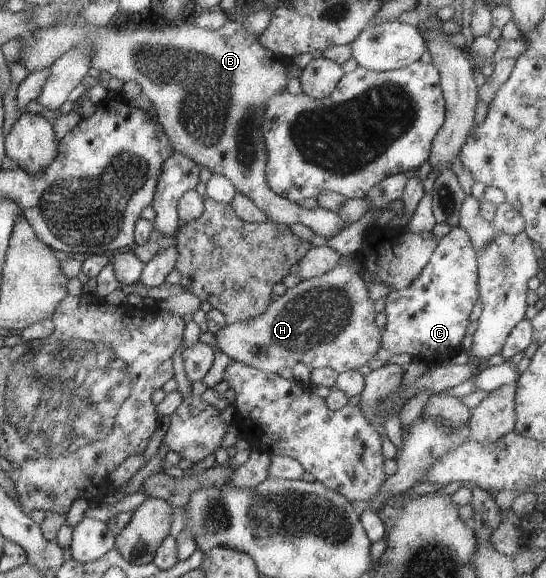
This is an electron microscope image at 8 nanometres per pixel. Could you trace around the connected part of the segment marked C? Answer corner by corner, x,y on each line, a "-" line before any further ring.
452,226
450,233
440,239
431,261
418,279
407,288
387,294
386,325
378,353
369,364
371,370
386,364
394,355
408,353
427,364
448,363
456,353
464,350
464,335
470,325
470,313
479,295
478,251
471,237
460,226

